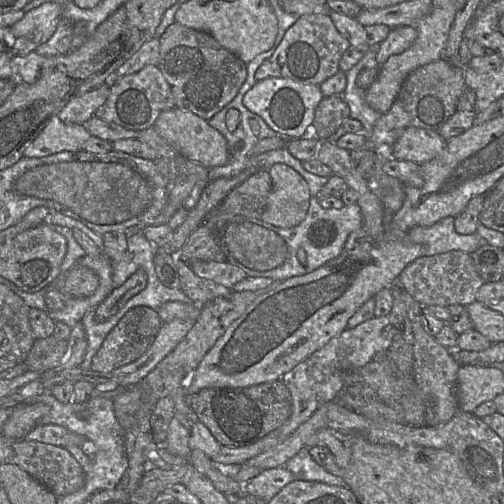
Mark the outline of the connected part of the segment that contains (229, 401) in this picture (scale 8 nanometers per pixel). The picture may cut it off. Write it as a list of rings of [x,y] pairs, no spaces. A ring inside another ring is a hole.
[[[282,380],[243,388],[208,387],[187,395],[196,420],[202,422],[215,439],[226,447],[244,447],[256,443],[283,425],[292,411],[292,398]]]

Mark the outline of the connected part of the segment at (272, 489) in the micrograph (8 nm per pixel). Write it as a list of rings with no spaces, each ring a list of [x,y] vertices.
[[[285,466],[262,470],[259,475],[245,483],[244,492],[260,497],[268,503],[284,486],[294,480],[294,475]]]

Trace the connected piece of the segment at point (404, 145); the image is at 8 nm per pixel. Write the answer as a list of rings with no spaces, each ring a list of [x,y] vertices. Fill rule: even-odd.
[[[408,127],[392,145],[392,158],[421,165],[439,155],[445,145],[438,132]]]

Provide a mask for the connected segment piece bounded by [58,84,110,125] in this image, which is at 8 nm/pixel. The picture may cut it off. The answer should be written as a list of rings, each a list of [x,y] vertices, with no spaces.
[[[103,84],[84,95],[71,100],[58,114],[65,124],[86,124],[106,102],[110,87]]]

